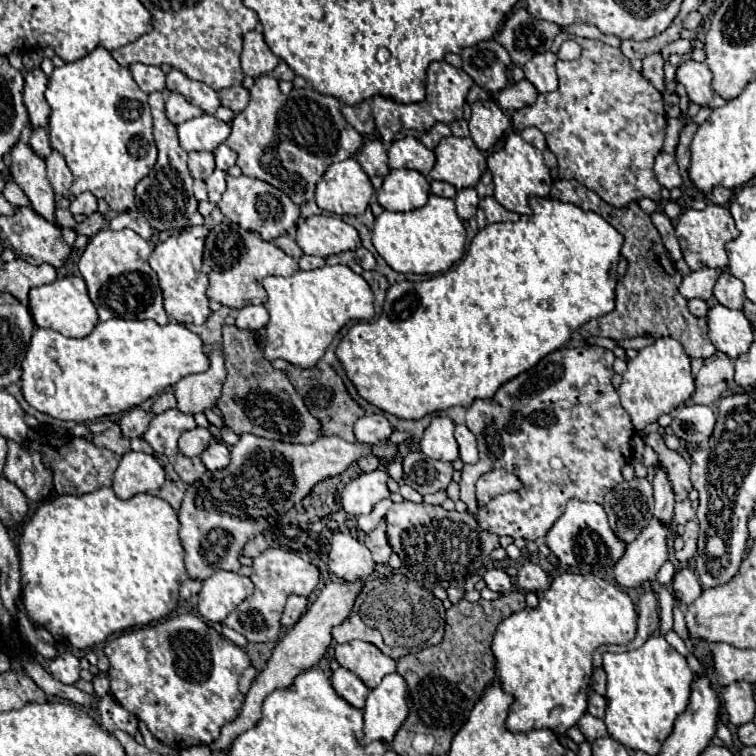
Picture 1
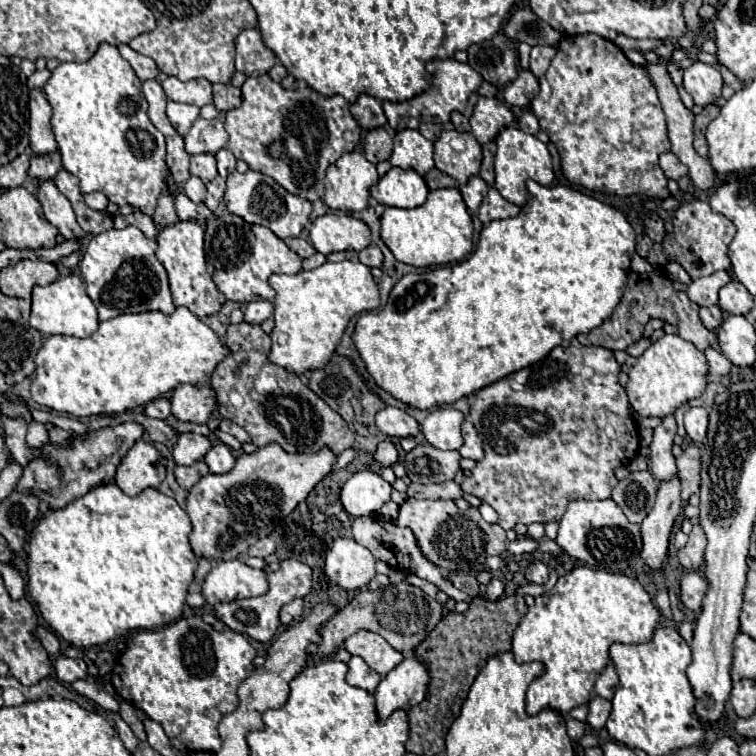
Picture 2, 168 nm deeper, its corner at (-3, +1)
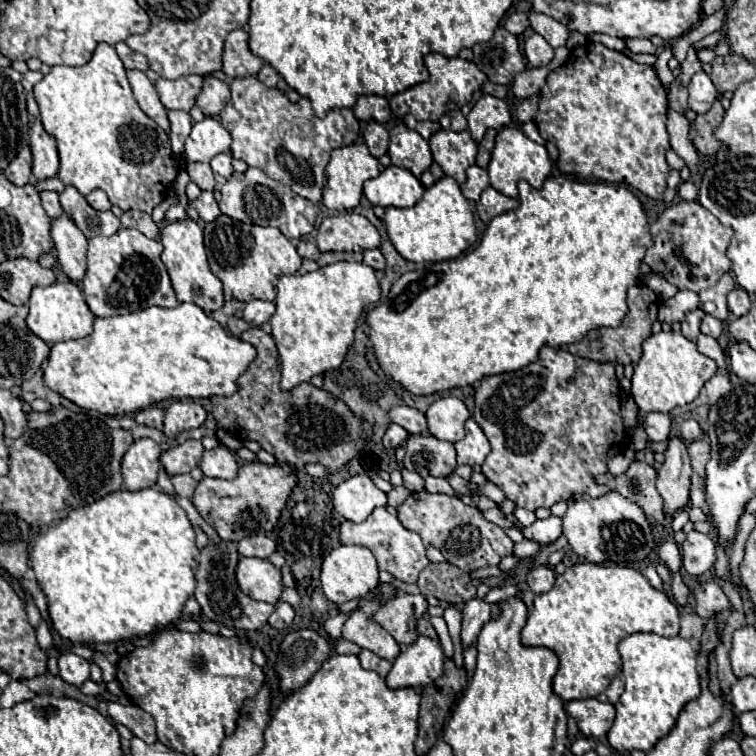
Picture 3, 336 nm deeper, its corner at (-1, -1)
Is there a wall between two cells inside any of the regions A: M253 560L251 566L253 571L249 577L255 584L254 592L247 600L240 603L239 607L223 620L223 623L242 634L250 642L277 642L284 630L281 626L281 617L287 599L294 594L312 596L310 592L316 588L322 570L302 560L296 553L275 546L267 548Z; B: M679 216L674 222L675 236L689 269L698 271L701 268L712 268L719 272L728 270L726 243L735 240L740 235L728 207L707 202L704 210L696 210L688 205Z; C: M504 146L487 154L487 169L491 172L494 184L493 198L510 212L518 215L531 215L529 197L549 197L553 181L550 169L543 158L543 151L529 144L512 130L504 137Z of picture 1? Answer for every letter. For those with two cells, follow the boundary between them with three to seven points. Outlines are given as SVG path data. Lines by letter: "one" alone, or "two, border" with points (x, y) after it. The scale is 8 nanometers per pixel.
A: one
B: one
C: one

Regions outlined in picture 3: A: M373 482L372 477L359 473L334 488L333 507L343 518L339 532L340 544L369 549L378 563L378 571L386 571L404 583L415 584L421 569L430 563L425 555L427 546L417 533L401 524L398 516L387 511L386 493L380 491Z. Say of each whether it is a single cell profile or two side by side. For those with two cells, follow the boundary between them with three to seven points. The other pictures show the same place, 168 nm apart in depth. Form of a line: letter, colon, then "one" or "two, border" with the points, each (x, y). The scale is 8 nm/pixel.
A: two, border (384, 507), (377, 506), (360, 522), (343, 519)

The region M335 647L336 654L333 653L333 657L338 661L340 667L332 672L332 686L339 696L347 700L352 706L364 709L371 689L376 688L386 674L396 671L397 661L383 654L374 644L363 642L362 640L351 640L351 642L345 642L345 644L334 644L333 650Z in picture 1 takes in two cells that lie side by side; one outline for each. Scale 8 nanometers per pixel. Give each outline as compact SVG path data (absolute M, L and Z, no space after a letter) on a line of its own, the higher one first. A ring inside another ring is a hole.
M351 640L345 644L334 644L333 650L335 647L336 654L333 653L333 657L339 665L352 670L370 689L376 688L386 674L397 669L397 661L370 642Z
M340 666L331 676L332 686L340 697L347 700L352 706L364 709L371 689L352 670Z

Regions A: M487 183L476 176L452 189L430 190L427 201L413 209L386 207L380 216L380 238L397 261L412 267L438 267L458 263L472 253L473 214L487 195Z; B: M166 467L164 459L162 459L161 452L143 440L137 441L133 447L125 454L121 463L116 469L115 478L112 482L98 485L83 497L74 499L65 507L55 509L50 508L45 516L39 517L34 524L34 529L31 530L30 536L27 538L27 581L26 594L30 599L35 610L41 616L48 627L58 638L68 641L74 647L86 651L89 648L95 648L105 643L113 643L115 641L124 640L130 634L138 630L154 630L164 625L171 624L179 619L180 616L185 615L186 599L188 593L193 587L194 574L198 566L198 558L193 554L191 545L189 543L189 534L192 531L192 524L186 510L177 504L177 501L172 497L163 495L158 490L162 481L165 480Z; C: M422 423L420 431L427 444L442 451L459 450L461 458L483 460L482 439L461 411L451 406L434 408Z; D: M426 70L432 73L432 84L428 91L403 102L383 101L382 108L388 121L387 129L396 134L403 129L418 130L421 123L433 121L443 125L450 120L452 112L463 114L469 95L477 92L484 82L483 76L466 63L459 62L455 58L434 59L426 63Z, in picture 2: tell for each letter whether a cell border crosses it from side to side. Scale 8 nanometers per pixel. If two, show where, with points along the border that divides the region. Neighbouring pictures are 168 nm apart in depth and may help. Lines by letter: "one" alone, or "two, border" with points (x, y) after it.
A: two, border (458, 188), (464, 204), (473, 213)
B: two, border (112, 481), (126, 494), (130, 495), (136, 494), (144, 488), (157, 488)
C: two, border (465, 419), (460, 425), (463, 442), (457, 449)
D: one

